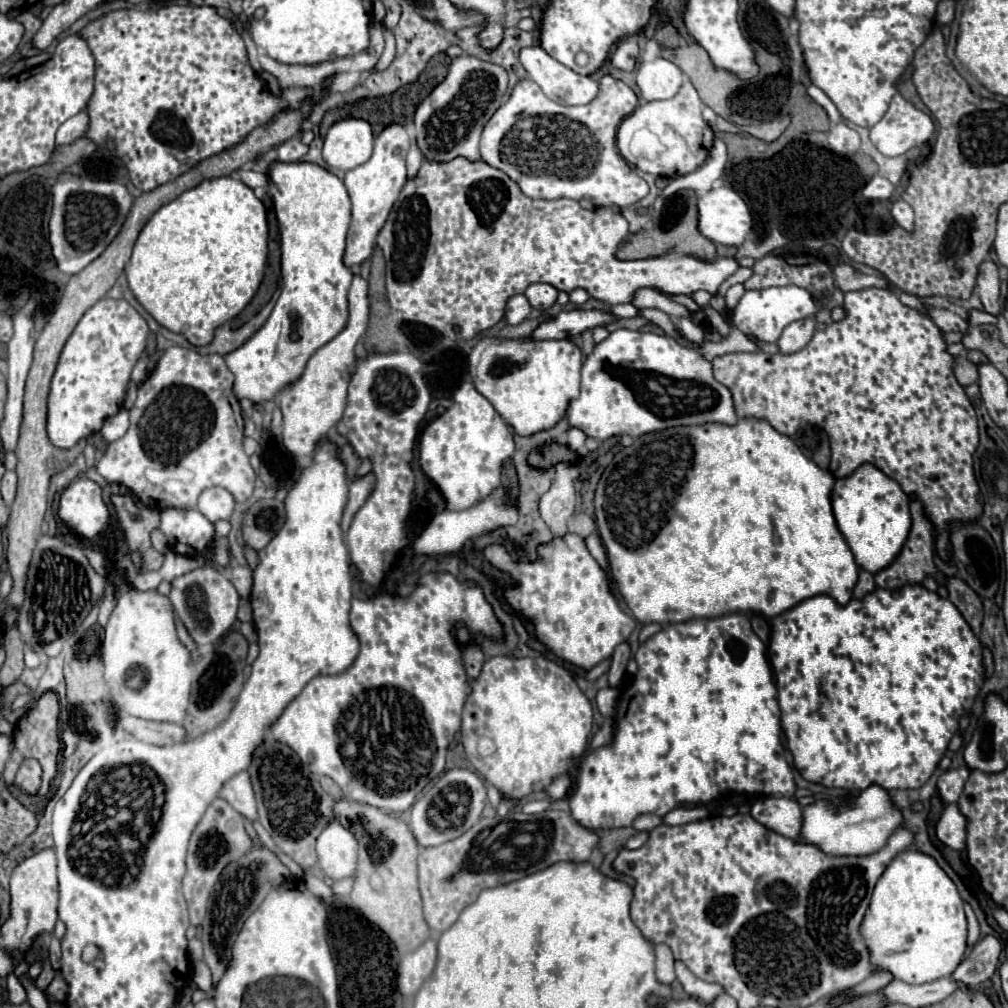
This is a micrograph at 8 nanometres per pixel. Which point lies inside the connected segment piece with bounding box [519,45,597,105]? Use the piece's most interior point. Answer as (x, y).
(559, 83)

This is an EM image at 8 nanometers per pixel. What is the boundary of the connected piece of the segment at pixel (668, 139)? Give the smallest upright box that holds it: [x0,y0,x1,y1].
[617,79,713,177]

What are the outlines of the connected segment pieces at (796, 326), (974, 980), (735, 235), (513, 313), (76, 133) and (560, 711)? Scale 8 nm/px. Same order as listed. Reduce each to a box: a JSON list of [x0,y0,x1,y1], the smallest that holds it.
[[779,317,815,353],[953,935,1001,985],[699,187,753,247],[505,295,531,325],[55,111,89,145],[461,657,593,801]]

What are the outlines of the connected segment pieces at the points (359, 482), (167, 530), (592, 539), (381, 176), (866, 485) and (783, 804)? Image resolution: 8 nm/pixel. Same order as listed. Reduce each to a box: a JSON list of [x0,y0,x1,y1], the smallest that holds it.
[[341,473,375,531],[159,509,215,553],[585,533,607,569],[345,125,411,267],[831,463,911,574],[751,797,801,839]]

